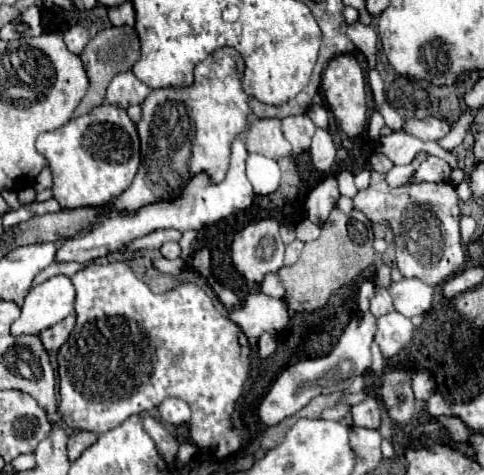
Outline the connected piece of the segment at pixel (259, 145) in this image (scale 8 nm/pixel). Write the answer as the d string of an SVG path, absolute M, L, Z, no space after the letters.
M257 118L253 124L249 124L243 132L243 142L249 152L257 152L273 160L293 156L291 144L281 134L279 120L273 118Z

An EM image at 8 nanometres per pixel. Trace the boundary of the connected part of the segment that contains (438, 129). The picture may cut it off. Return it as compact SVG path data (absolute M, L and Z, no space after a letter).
M407 118L403 122L403 132L419 138L419 140L441 140L449 132L449 124L439 118Z

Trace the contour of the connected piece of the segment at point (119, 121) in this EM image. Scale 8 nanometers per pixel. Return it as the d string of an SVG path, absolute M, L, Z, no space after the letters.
M101 104L89 114L79 116L55 132L37 138L37 150L49 162L53 172L53 198L61 208L101 206L117 198L137 174L139 134L127 110L111 104Z

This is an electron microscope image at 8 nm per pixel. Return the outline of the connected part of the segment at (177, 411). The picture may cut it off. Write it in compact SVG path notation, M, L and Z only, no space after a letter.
M167 398L159 404L159 414L165 422L179 426L179 424L189 422L191 410L189 410L189 404L183 402L181 398Z

